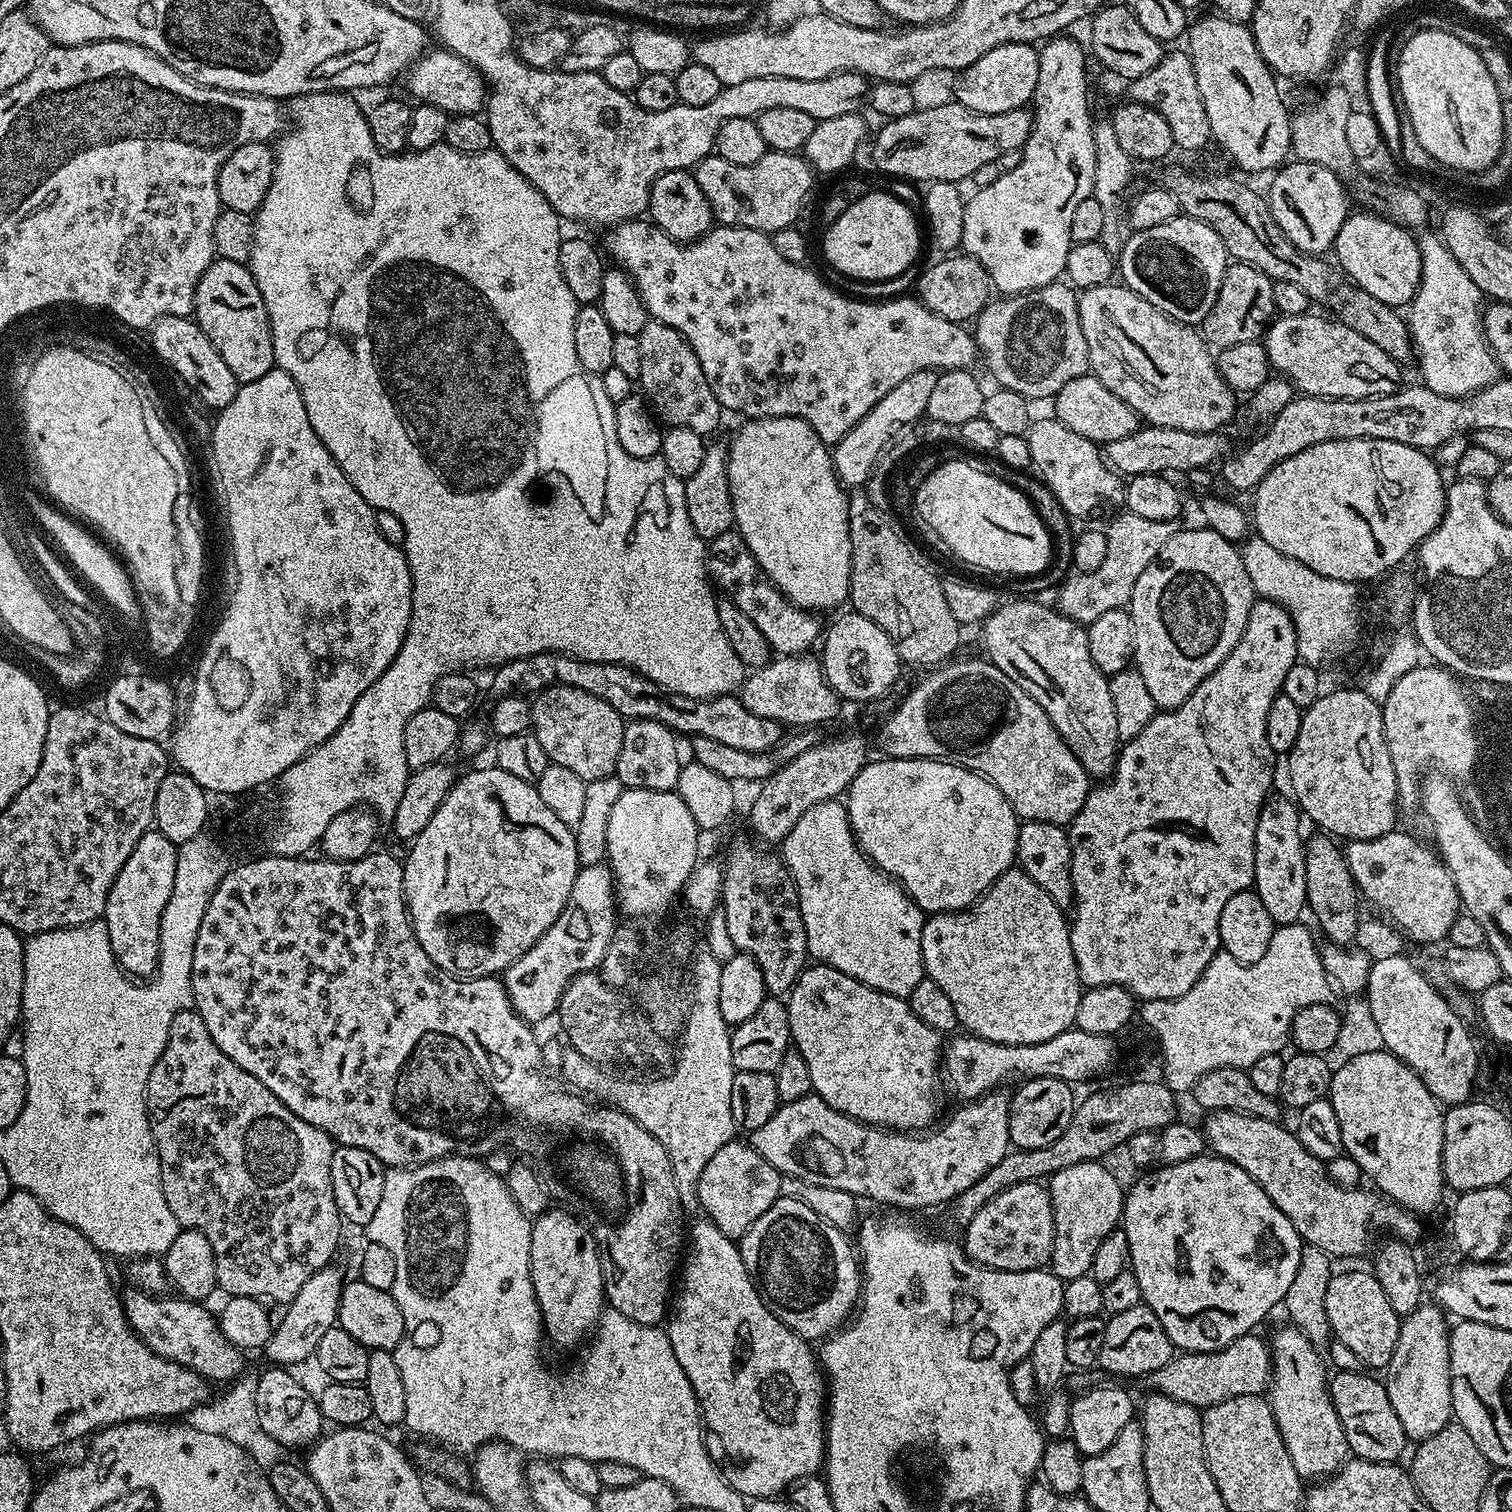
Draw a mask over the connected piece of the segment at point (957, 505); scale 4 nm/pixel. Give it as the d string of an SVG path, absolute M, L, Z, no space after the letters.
M968 460L938 465L916 492L916 512L958 559L976 568L1036 576L1046 571L1052 560L1054 536L1035 506L1014 485L983 472Z

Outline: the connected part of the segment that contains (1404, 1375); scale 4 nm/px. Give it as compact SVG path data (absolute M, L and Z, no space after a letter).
M1425 1302L1418 1310L1414 1310L1414 1314L1401 1319L1398 1346L1394 1346L1394 1354L1386 1369L1386 1387L1390 1394L1390 1406L1394 1406L1409 1441L1419 1442L1430 1438L1430 1434L1438 1434L1438 1430L1442 1430L1442 1426L1446 1426L1453 1419L1449 1333L1449 1317L1435 1302Z

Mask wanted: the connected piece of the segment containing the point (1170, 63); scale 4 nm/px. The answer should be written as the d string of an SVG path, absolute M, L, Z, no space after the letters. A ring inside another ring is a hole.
M1169 51L1158 62L1158 66L1154 66L1154 70L1131 81L1127 88L1127 95L1131 99L1158 110L1158 114L1166 118L1167 124L1170 125L1170 134L1174 134L1174 142L1179 151L1200 152L1210 144L1210 121L1206 118L1206 106L1202 106L1202 94L1198 94L1198 78L1194 78L1192 57L1187 51Z

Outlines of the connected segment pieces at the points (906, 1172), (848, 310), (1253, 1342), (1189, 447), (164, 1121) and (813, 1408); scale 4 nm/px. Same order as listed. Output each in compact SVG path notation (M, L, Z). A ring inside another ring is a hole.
M1004 1090L990 1092L987 1096L975 1102L965 1103L963 1106L960 1106L960 1109L958 1109L948 1121L945 1119L939 1126L933 1127L931 1130L921 1131L919 1134L909 1134L890 1128L881 1128L875 1124L865 1124L862 1120L856 1120L852 1116L847 1116L838 1110L834 1110L834 1106L827 1104L822 1097L815 1094L807 1095L808 1096L800 1096L797 1100L790 1101L789 1104L788 1101L781 1103L776 1113L774 1113L764 1125L758 1126L758 1130L754 1130L750 1133L752 1148L758 1154L762 1154L762 1158L766 1158L766 1162L770 1162L770 1166L774 1166L774 1170L779 1172L781 1176L802 1178L802 1182L810 1182L814 1186L831 1186L833 1190L846 1190L851 1196L857 1198L869 1196L874 1203L888 1204L884 1206L892 1210L908 1210L904 1208L932 1208L935 1204L944 1203L944 1205L947 1205L949 1202L955 1200L957 1196L962 1195L966 1190L970 1190L970 1186L974 1186L978 1183L982 1178L982 1174L987 1174L993 1166L998 1166L998 1162L1002 1162L1002 1158L1006 1158L1006 1154L1010 1150L1012 1142L1010 1138L1010 1122L1008 1121L1010 1096L1007 1091L1004 1093Z
M637 218L615 225L607 236L609 252L607 255L609 257L612 255L620 263L617 265L627 272L632 283L640 291L640 297L649 317L678 330L678 334L682 334L682 338L690 342L690 350L694 350L698 366L702 366L702 374L706 374L706 382L710 382L710 390L714 390L714 398L718 398L721 409L728 411L729 408L732 412L745 412L743 415L748 418L797 416L809 424L814 434L818 434L818 438L822 438L824 444L835 446L856 423L866 418L866 414L870 414L874 406L878 406L878 402L882 402L882 398L886 398L886 394L890 394L890 390L894 390L894 386L898 386L898 382L910 378L910 374L950 368L971 369L975 360L977 363L978 349L975 335L969 329L967 332L964 329L967 327L963 323L934 314L934 310L927 308L919 298L912 297L911 300L908 296L900 296L897 300L880 300L875 304L872 300L855 300L852 296L843 296L838 289L831 288L818 273L811 272L803 263L782 258L775 250L772 237L767 232L716 226L698 240L681 242L670 238L658 225L644 218Z
M1260 1334L1238 1338L1230 1346L1217 1352L1180 1352L1173 1355L1162 1370L1154 1370L1143 1377L1142 1384L1153 1393L1173 1396L1201 1410L1226 1402L1226 1398L1264 1396L1272 1383L1272 1350L1267 1339Z
M1148 424L1138 428L1134 434L1126 434L1126 438L1118 438L1103 445L1102 451L1108 465L1124 478L1140 476L1143 473L1166 474L1171 472L1170 470L1186 472L1204 468L1212 463L1215 465L1227 457L1232 446L1224 435L1221 431L1194 432Z
M195 1010L174 1014L174 1022L170 1022L170 1034L168 1035L166 1046L162 1050L162 1054L158 1058L154 1070L150 1070L146 1099L148 1101L148 1121L152 1127L152 1137L156 1143L156 1153L158 1154L158 1162L160 1163L160 1177L162 1178L162 1194L166 1198L166 1206L170 1206L170 1214L174 1214L174 1218L180 1223L181 1229L189 1228L190 1230L198 1230L202 1234L206 1234L207 1240L210 1241L210 1247L214 1250L216 1283L219 1291L221 1293L224 1291L224 1294L228 1296L249 1296L261 1302L273 1300L274 1303L280 1304L280 1306L289 1305L294 1296L298 1294L298 1290L309 1281L312 1274L316 1271L322 1271L322 1269L329 1267L329 1265L333 1263L331 1260L335 1258L336 1247L340 1244L340 1224L342 1225L342 1217L338 1206L334 1202L334 1186L330 1178L330 1162L332 1161L334 1141L322 1130L310 1126L310 1122L302 1122L302 1118L298 1118L298 1114L291 1112L277 1096L270 1094L270 1090L266 1090L266 1086L262 1086L262 1082L258 1082L258 1078L254 1078L254 1074L246 1074L246 1070L242 1070L242 1066L230 1062L230 1058L226 1058L226 1054L222 1054L222 1050L218 1050L214 1038L210 1038L210 1030L206 1030L206 1022L202 1022L202 1018Z
M700 1218L687 1229L686 1240L678 1287L666 1316L674 1358L690 1378L707 1431L716 1435L732 1463L726 1468L728 1483L745 1498L775 1497L783 1488L791 1489L796 1481L821 1471L826 1455L826 1377L813 1345L786 1327L762 1302L733 1237L722 1234L712 1220Z

